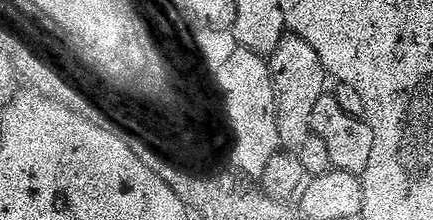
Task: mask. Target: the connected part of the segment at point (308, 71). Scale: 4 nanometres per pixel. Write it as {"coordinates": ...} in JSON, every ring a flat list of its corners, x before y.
{"coordinates":[[284,34,277,50,269,57,271,81,275,91,275,117,280,145,287,150,298,150,305,146,311,134,311,117,317,101,329,88,329,77,317,50,305,42,305,38]]}

